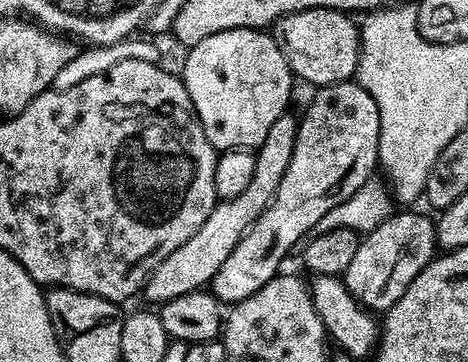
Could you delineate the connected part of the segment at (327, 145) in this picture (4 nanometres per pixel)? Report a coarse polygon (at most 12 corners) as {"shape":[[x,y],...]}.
{"shape":[[319,88],[270,205],[210,290],[241,303],[378,167],[379,109]]}

